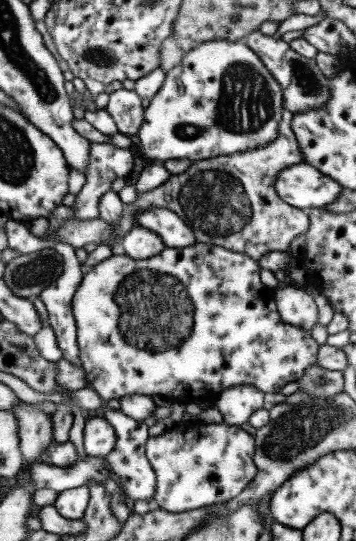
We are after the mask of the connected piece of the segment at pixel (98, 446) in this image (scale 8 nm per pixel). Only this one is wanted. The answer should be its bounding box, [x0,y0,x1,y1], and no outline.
[82,413,115,459]

